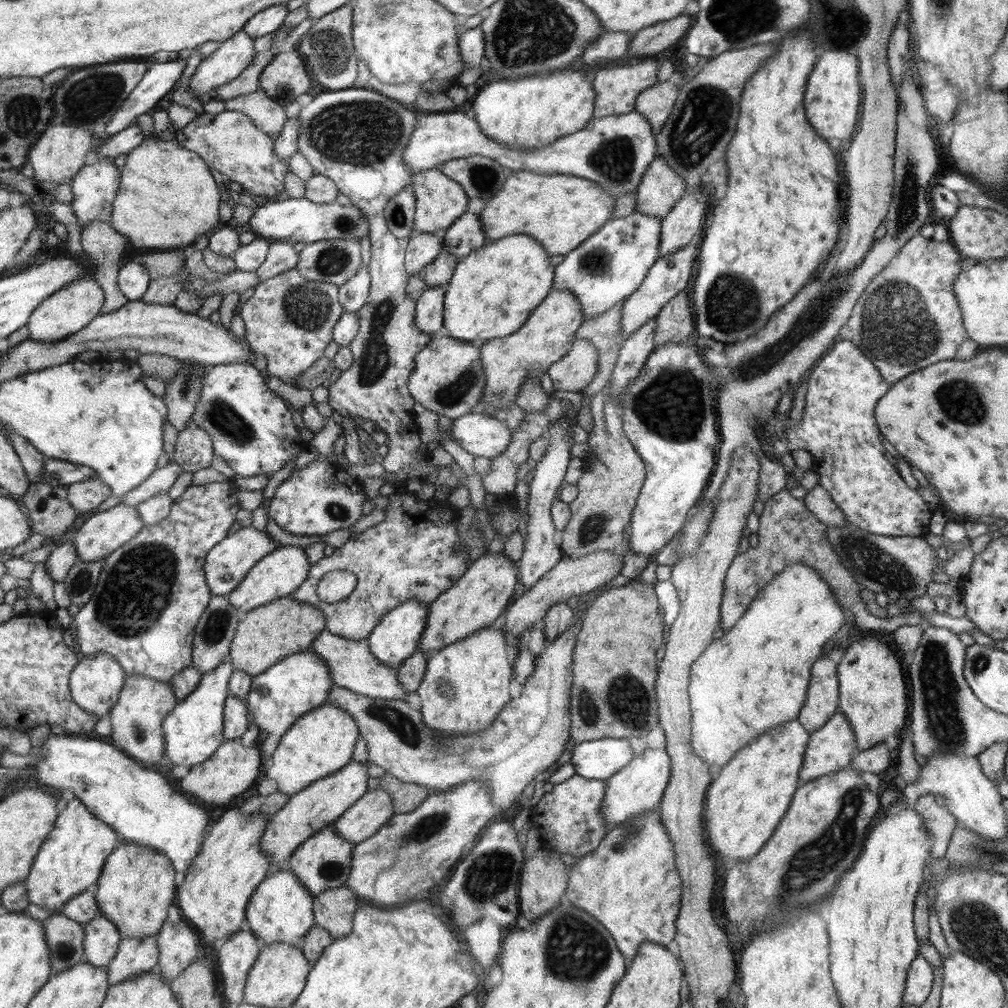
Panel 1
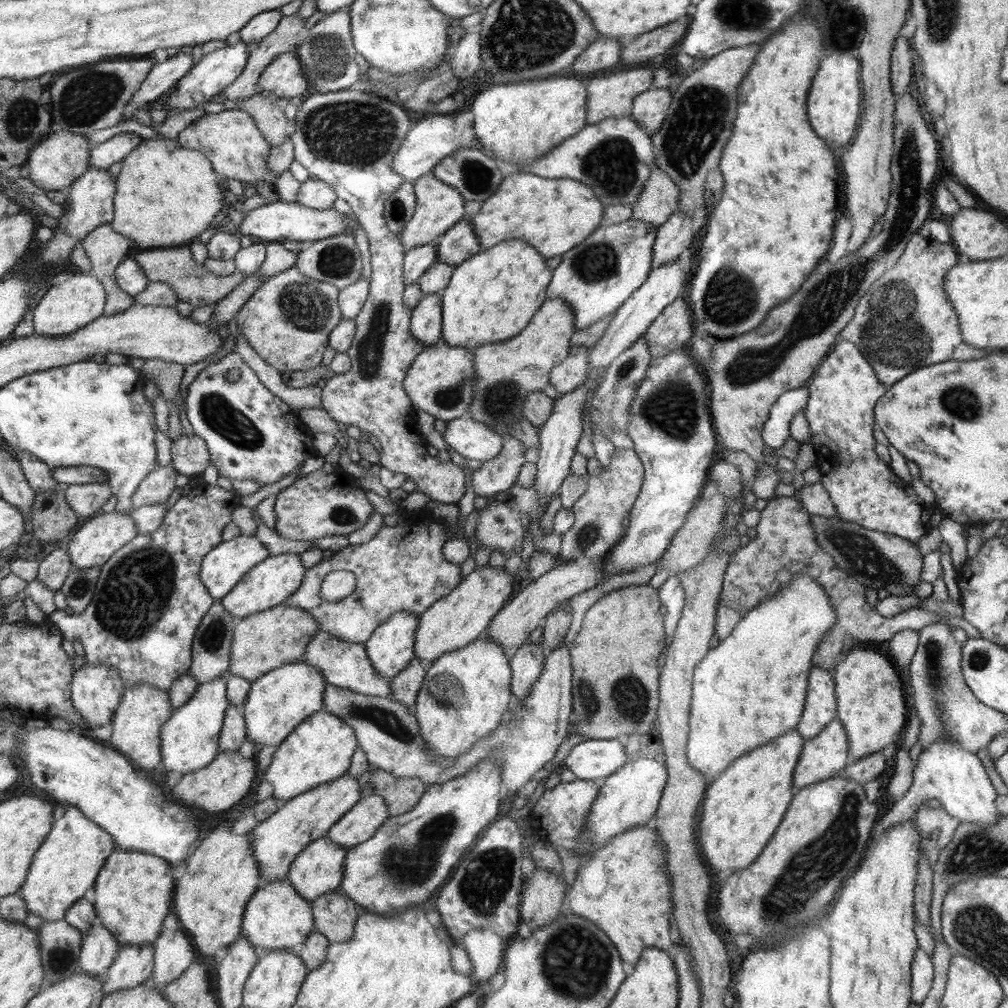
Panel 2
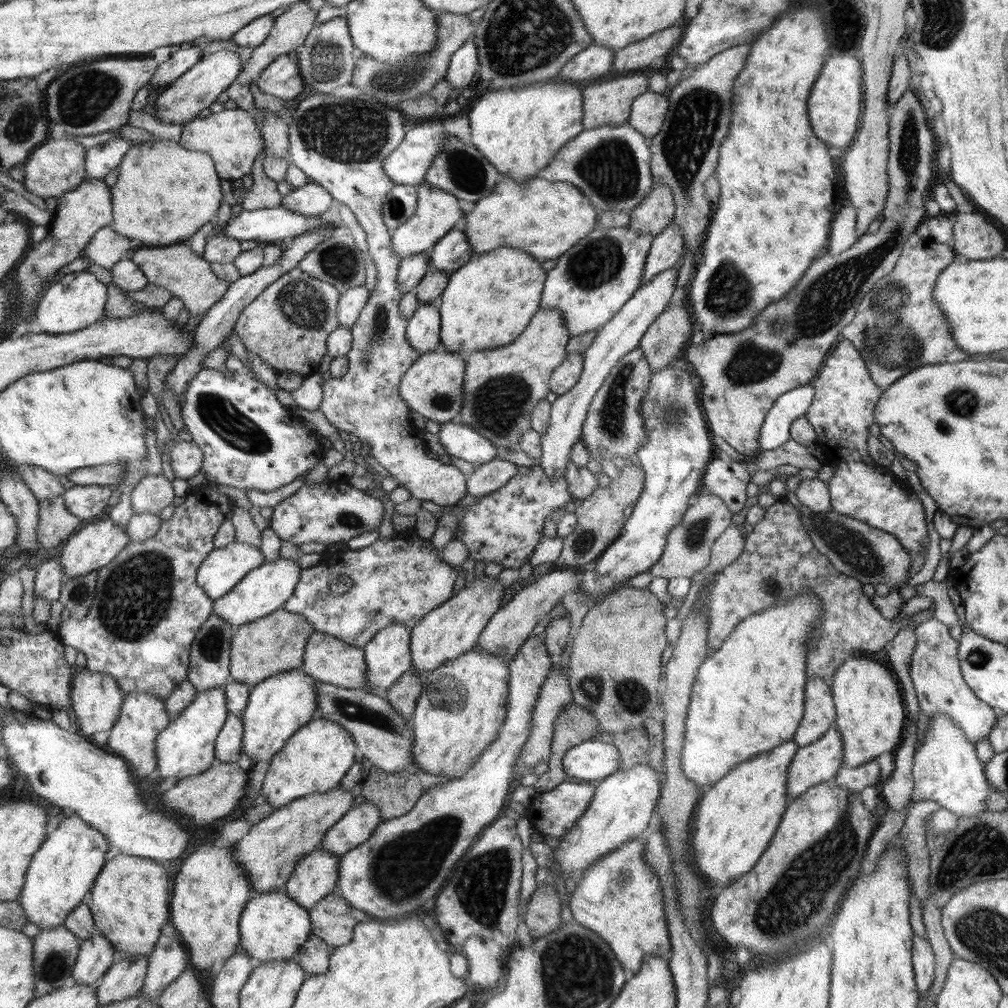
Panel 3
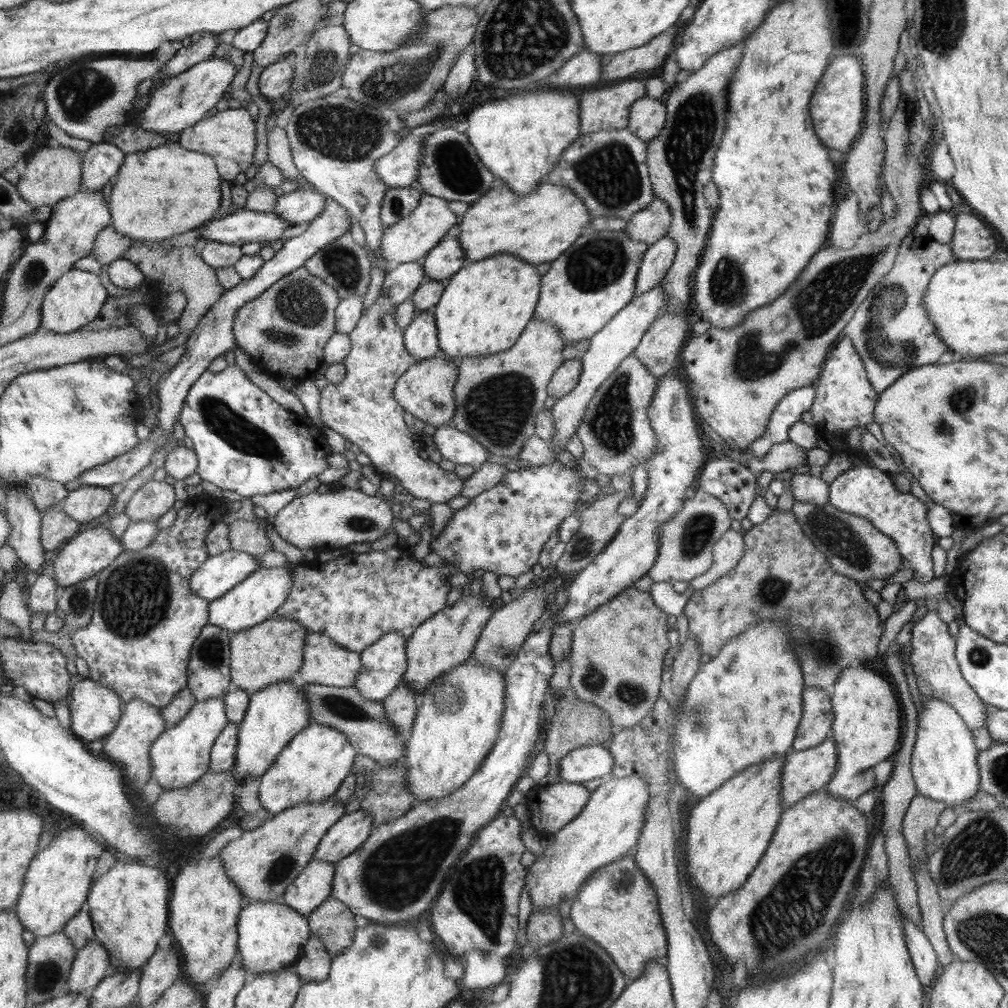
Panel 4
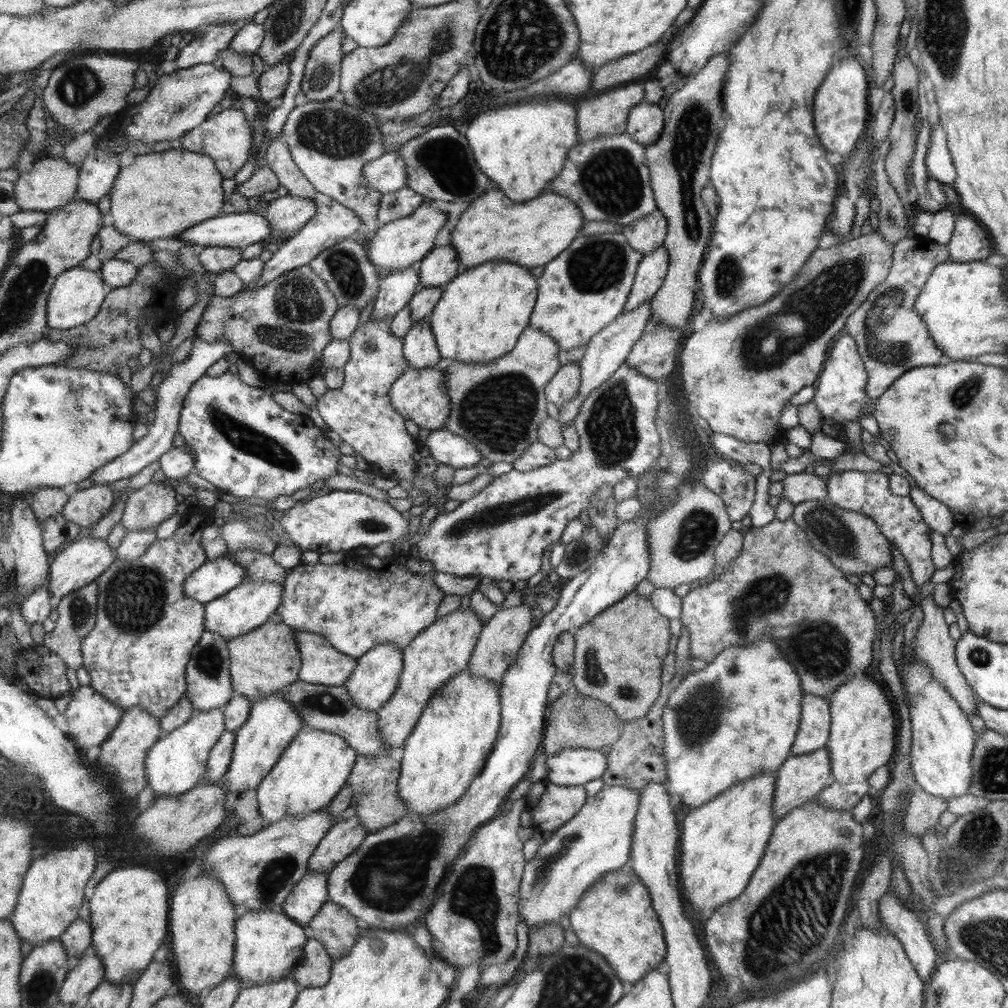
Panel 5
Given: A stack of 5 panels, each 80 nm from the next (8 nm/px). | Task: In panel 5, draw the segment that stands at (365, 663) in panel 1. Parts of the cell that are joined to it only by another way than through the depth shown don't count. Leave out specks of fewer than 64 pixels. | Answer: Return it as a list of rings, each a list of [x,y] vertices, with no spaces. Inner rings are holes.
[[[296,631],[295,639],[301,654],[301,681],[324,686],[342,686],[356,668],[356,658],[342,654],[327,638],[319,634]]]

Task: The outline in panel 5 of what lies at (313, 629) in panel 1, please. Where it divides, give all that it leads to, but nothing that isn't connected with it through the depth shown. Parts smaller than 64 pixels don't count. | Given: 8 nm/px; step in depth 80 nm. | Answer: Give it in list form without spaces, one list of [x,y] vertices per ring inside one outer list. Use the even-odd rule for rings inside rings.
[[[268,620],[254,630],[228,640],[231,687],[235,694],[242,694],[252,703],[282,691],[299,679],[301,654],[295,639],[296,631],[283,622]]]

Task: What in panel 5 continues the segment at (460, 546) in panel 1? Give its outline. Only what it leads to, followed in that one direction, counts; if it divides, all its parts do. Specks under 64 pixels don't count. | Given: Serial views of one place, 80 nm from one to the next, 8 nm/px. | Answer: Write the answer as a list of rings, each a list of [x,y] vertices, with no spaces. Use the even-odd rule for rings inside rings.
[[[394,554],[391,557],[377,557],[376,555],[366,555],[364,558],[356,558],[358,560],[358,565],[356,562],[338,561],[334,564],[324,564],[318,562],[316,564],[305,564],[300,563],[296,568],[292,568],[287,574],[286,580],[283,582],[284,592],[278,605],[277,614],[282,617],[282,622],[291,626],[298,631],[306,631],[309,633],[319,634],[330,641],[330,644],[339,650],[342,654],[347,654],[352,658],[360,658],[364,653],[368,652],[371,648],[378,646],[379,644],[384,644],[385,642],[391,642],[395,644],[397,648],[406,648],[408,643],[412,642],[416,635],[422,632],[425,628],[428,628],[436,620],[436,612],[438,612],[439,602],[444,598],[444,592],[438,588],[438,585],[433,581],[432,573],[428,575],[418,575],[408,571],[404,565],[400,563],[400,556]]]

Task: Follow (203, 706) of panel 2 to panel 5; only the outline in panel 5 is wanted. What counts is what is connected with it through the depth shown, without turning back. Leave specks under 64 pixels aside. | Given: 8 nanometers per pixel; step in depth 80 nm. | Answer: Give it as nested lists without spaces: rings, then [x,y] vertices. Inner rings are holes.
[[[222,708],[196,710],[193,717],[176,730],[162,735],[152,745],[145,758],[147,784],[157,797],[178,796],[192,790],[205,774],[207,760],[212,747],[225,731]]]

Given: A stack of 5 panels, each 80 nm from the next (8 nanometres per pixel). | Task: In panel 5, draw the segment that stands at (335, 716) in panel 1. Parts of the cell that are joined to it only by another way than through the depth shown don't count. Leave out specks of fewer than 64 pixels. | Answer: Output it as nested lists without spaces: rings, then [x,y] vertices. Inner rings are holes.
[[[303,728],[284,749],[278,762],[255,788],[259,815],[265,825],[282,821],[286,815],[296,817],[320,811],[347,784],[358,753],[344,738],[330,732]]]

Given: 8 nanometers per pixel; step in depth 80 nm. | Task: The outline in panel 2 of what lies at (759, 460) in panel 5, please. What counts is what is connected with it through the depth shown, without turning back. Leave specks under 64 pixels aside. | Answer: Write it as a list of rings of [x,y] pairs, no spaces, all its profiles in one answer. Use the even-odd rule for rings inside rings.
[[[806,385],[788,390],[776,400],[761,434],[768,451],[780,448],[785,443],[790,435],[789,426],[792,418],[806,409],[806,403],[808,403]]]

